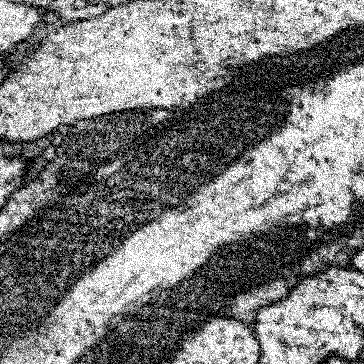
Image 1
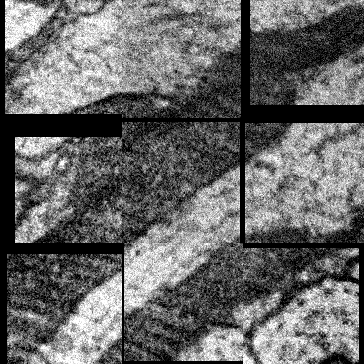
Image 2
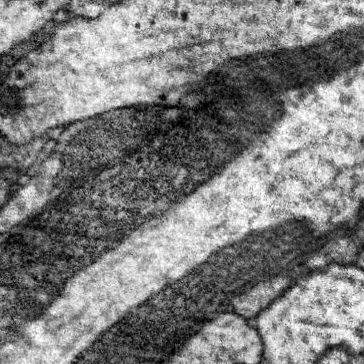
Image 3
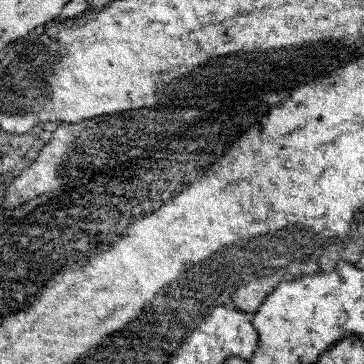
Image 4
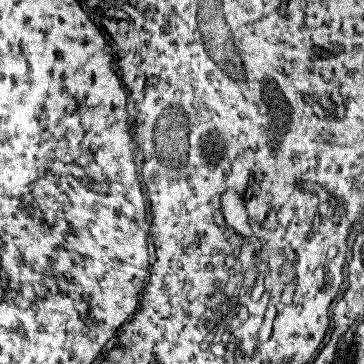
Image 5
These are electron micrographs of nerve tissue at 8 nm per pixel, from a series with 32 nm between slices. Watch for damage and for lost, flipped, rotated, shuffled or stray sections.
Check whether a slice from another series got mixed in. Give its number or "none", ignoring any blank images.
5

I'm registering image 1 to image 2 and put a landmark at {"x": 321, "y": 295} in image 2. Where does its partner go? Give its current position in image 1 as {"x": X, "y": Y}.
{"x": 324, "y": 285}

